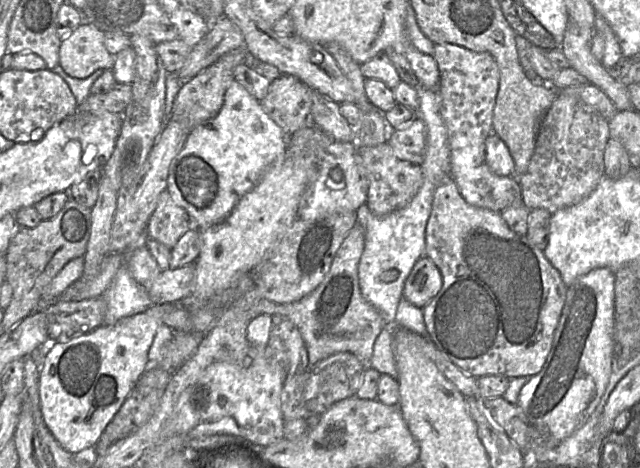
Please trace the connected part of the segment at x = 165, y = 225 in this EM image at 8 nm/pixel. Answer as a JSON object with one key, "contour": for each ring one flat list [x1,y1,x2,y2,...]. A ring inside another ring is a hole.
{"contour":[[164,190,148,220,148,237,155,239,171,250,179,238,191,227,188,213,174,203,168,190]]}

